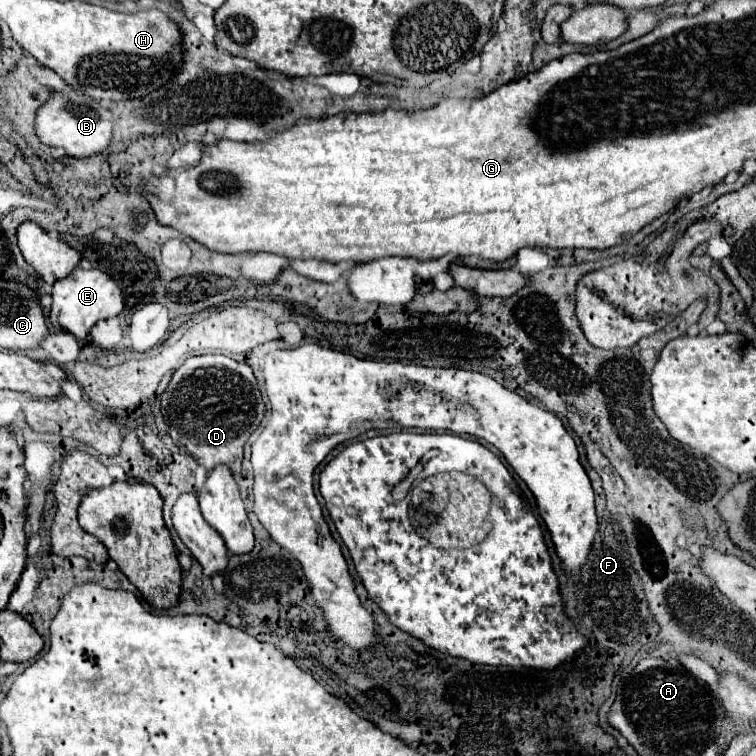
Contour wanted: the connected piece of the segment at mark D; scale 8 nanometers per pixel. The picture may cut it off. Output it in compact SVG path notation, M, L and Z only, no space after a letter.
M226 355L188 357L174 371L166 391L160 395L160 405L176 447L190 453L208 471L224 463L232 473L240 473L244 443L258 429L266 413L252 369Z

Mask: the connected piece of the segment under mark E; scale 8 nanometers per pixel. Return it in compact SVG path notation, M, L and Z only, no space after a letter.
M76 267L68 277L54 283L50 321L54 327L72 333L76 339L86 339L94 323L98 323L100 319L116 317L122 309L124 309L122 291L112 277L108 277L98 269Z

